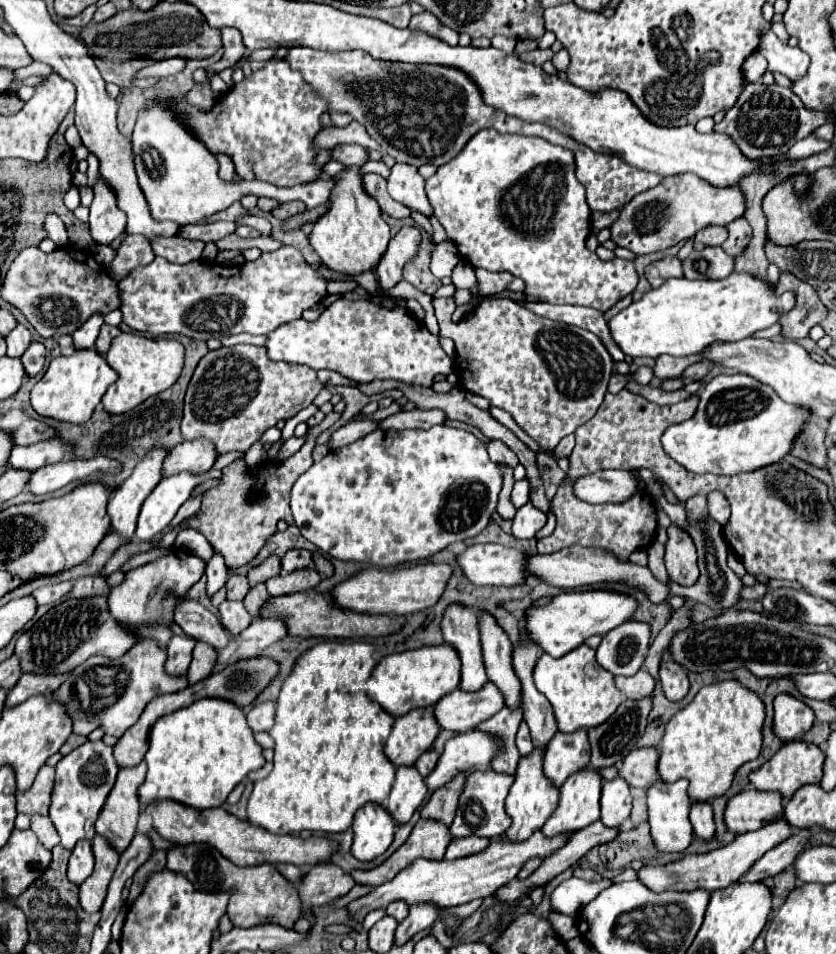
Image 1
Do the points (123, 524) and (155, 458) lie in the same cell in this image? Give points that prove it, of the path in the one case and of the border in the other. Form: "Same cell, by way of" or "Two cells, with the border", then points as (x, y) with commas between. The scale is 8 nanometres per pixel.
Same cell, by way of (133, 488)

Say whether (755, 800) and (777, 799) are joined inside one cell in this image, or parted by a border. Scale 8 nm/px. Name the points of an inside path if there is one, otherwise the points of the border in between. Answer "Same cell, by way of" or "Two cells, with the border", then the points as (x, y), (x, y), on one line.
Same cell, by way of (766, 798)

